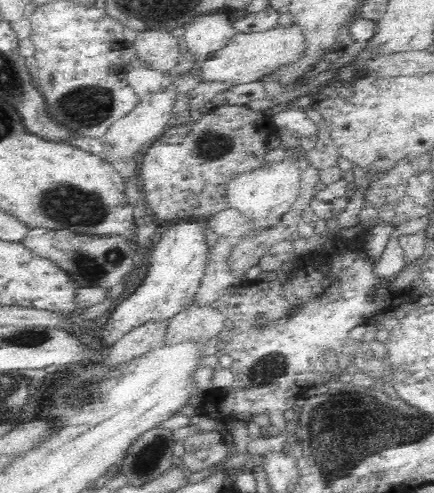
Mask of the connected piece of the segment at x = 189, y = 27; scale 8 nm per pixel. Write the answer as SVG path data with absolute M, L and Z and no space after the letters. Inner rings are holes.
M226 9L197 14L181 29L180 36L182 46L194 54L200 54L203 58L208 58L214 51L228 46L232 37L237 33L233 22L234 14Z

